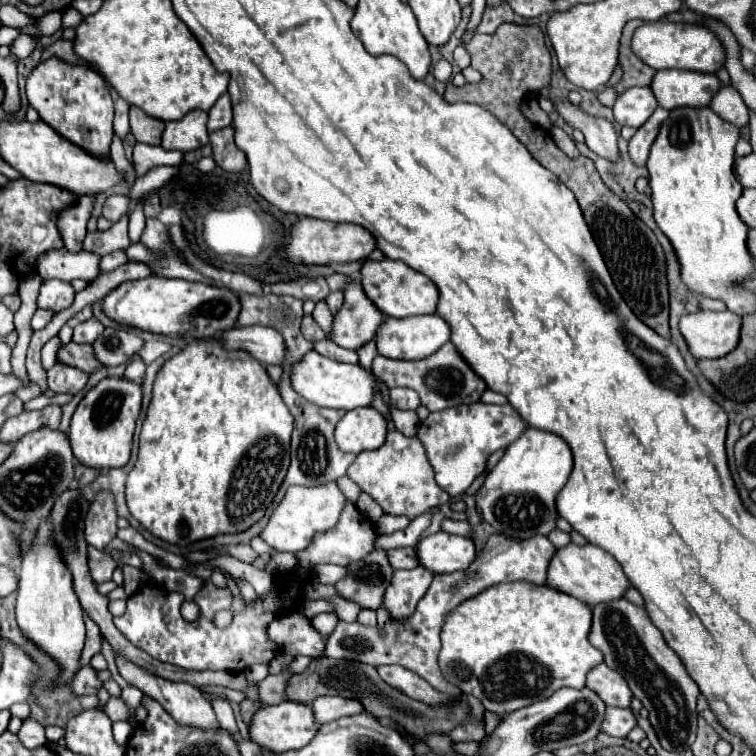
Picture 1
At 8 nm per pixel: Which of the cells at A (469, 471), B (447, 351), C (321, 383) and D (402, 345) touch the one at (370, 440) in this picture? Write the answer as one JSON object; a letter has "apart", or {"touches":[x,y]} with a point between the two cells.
{"A":"apart","B":"apart","C":{"touches":[357,407]},"D":"apart"}

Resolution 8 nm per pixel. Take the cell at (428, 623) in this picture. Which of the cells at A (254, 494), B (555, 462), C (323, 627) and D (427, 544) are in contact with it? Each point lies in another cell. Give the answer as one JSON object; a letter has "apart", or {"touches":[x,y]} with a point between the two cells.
{"A":"apart","B":{"touches":[520,539]},"C":{"touches":[333,629]},"D":{"touches":[460,569]}}

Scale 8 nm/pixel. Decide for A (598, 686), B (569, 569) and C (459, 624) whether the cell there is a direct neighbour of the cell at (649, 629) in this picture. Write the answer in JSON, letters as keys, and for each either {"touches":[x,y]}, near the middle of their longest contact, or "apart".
{"A":{"touches":[621,675]},"B":{"touches":[607,601]},"C":{"touches":[589,640]}}

